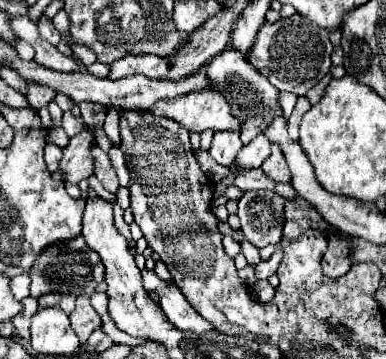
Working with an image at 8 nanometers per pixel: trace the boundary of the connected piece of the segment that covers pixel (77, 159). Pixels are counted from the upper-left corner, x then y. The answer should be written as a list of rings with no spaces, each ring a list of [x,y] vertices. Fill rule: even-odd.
[[[91,128],[71,138],[69,146],[63,150],[63,160],[59,164],[59,168],[65,172],[65,182],[79,184],[83,178],[89,178],[93,174],[95,164],[95,158],[91,156],[93,144],[95,144],[95,130]]]

